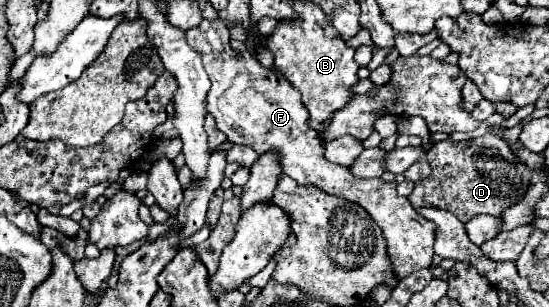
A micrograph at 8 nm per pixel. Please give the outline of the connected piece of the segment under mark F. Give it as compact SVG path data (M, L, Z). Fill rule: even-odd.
M203 19L185 35L189 47L201 55L205 71L213 83L207 97L207 111L215 117L217 129L221 129L231 143L249 145L257 153L277 149L281 153L283 173L297 183L315 185L325 193L359 203L383 229L387 253L391 255L397 279L431 265L435 223L423 219L405 197L399 197L395 183L387 183L383 179L359 179L351 175L349 167L327 163L327 159L323 159L323 139L319 139L319 131L309 127L309 111L303 107L299 91L295 91L283 75L261 67L249 51L239 53L231 49L229 31L221 21Z

